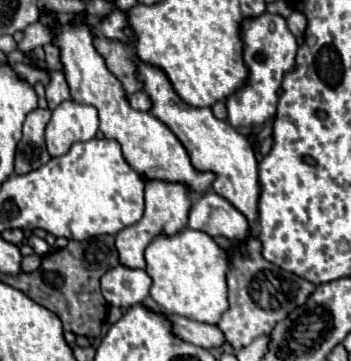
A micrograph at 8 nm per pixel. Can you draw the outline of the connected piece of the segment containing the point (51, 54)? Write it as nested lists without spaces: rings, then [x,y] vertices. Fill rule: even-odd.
[[[45,45],[43,49],[45,49],[45,61],[47,61],[47,67],[49,67],[49,69],[61,69],[59,55],[57,55],[57,47]]]

